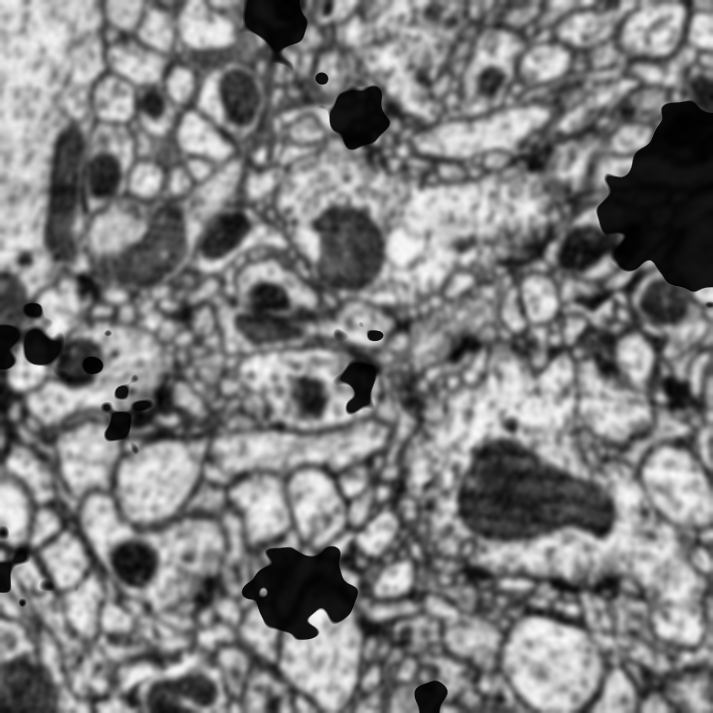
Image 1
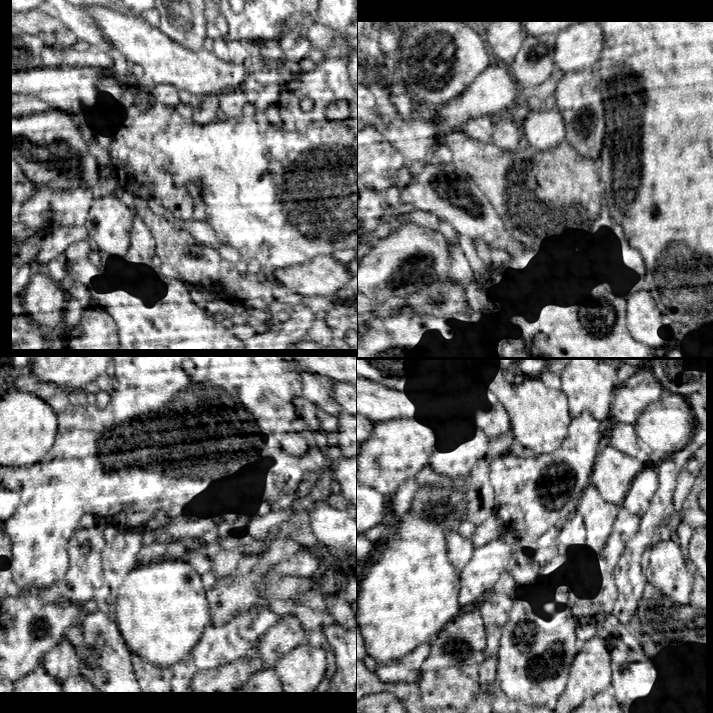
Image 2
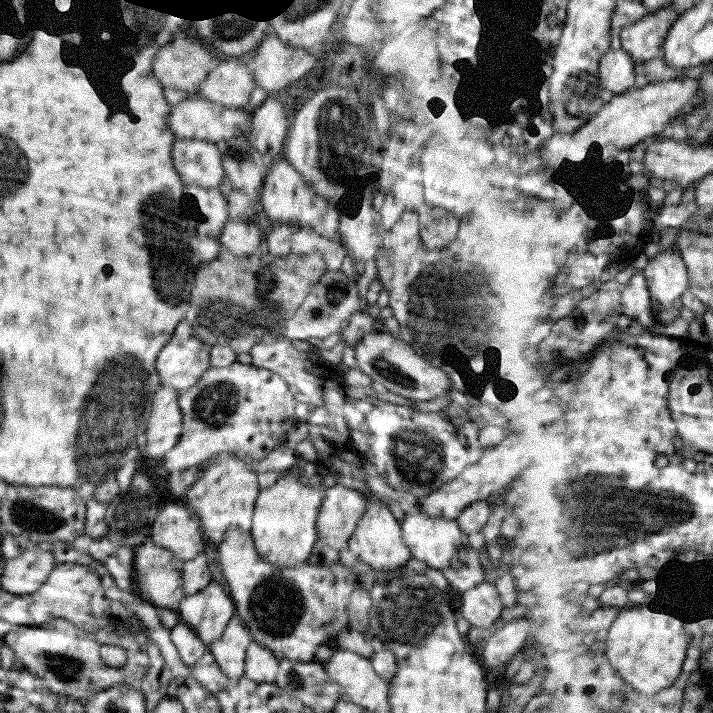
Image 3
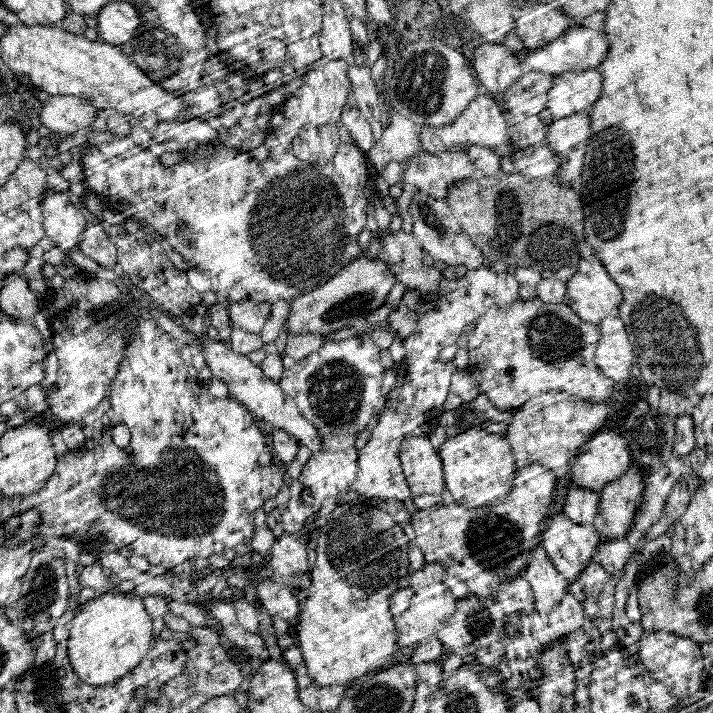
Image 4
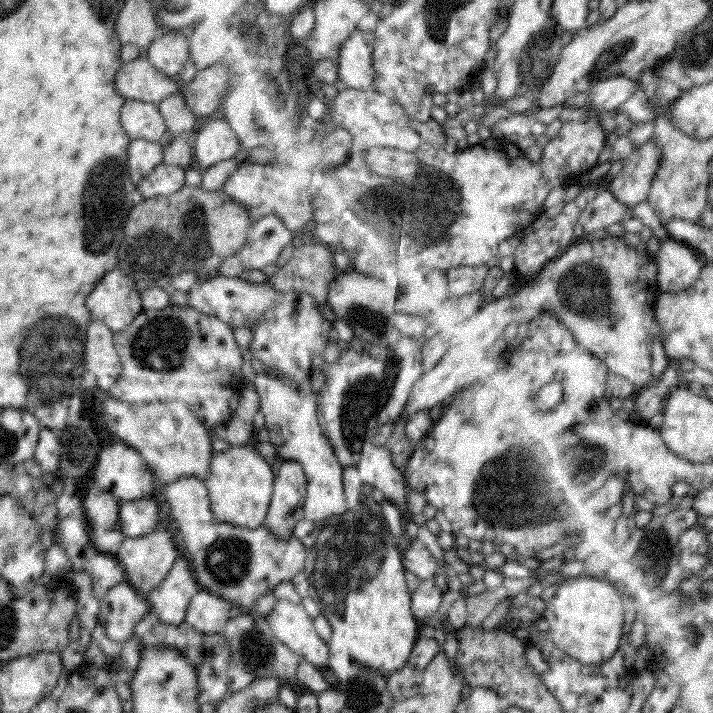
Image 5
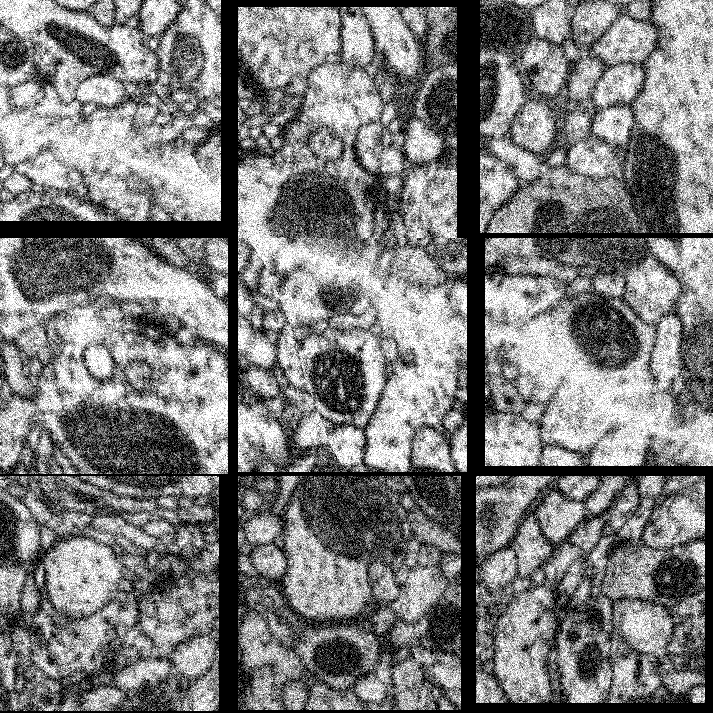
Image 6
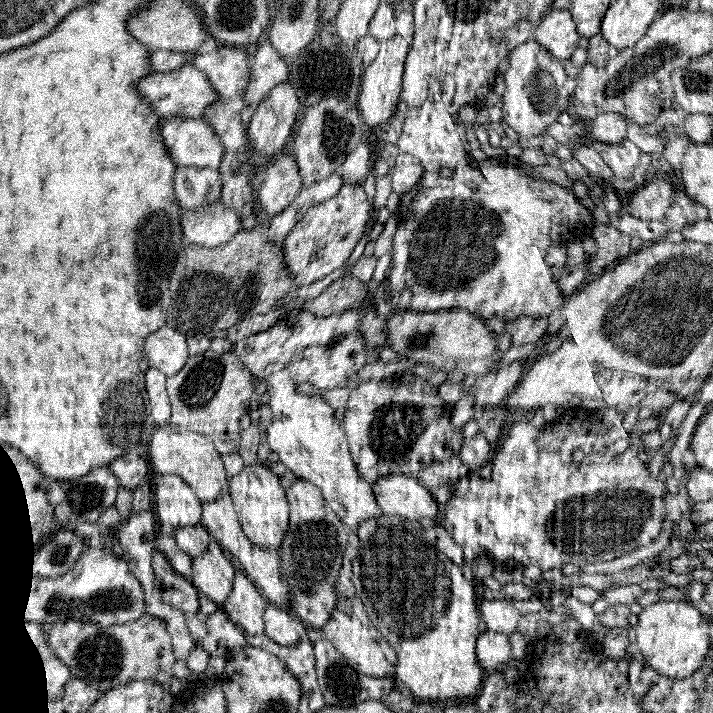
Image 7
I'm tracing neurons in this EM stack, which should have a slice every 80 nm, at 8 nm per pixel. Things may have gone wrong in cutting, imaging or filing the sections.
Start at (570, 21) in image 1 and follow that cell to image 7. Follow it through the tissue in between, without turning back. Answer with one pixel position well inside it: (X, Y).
(588, 8)

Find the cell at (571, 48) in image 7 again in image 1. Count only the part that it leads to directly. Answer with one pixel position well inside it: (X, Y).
(545, 63)

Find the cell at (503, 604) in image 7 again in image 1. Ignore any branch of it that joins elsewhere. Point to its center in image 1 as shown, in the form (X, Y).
(375, 534)

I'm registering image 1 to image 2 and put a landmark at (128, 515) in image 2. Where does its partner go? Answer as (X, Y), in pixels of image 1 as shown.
(583, 572)

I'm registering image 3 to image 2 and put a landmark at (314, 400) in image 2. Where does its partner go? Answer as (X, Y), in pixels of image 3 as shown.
(504, 520)

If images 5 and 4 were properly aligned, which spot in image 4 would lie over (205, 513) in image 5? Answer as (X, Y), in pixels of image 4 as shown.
(518, 493)

